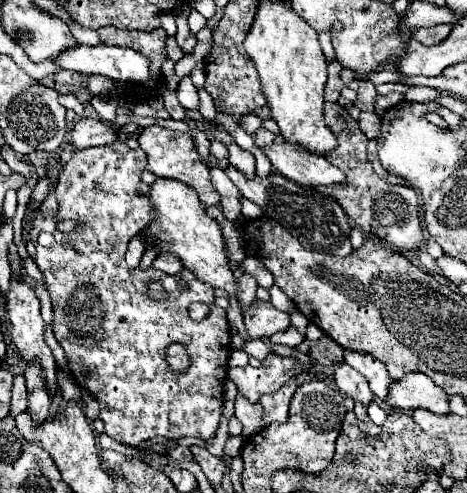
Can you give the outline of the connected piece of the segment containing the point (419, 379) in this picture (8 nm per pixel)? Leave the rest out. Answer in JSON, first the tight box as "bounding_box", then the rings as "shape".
{"bounding_box":[386,374,450,414],"shape":[[[408,374],[406,378],[398,380],[390,388],[390,396],[386,400],[392,408],[400,410],[414,410],[414,408],[426,408],[436,414],[450,414],[448,402],[450,396],[426,378],[426,374]]]}

